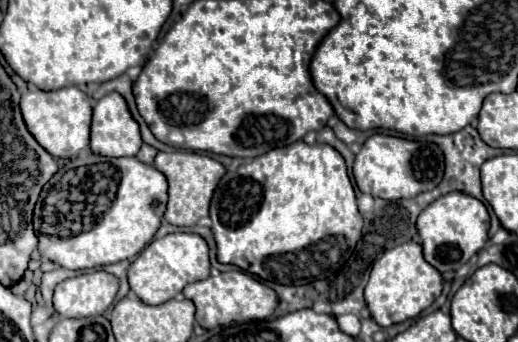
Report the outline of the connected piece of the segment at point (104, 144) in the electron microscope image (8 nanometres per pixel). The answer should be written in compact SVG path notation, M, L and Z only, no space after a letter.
M108 93L94 105L92 125L90 125L90 149L96 155L106 157L132 157L142 147L142 137L138 131L138 123L132 119L128 105L120 93Z

